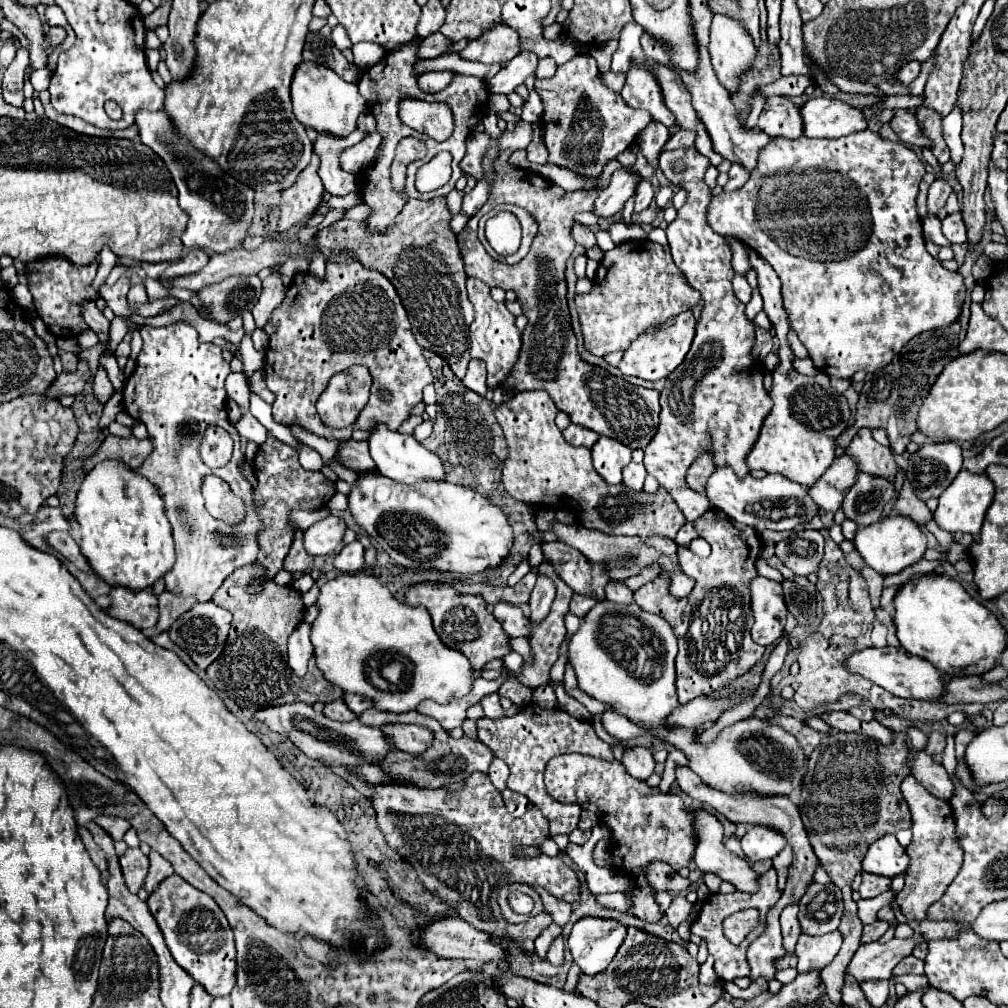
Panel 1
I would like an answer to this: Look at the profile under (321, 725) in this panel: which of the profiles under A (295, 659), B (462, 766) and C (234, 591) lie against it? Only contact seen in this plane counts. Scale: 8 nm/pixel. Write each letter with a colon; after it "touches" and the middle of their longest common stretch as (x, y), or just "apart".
A: apart
B: touches (367, 724)
C: touches (283, 704)

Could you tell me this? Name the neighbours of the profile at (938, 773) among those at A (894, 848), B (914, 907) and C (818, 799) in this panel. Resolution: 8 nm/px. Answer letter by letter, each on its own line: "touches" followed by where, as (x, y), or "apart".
A: apart
B: touches (928, 789)
C: touches (910, 761)

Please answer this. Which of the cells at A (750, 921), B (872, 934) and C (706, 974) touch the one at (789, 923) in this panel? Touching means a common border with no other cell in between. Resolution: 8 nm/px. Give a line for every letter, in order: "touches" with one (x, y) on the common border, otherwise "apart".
A: apart
B: apart
C: apart

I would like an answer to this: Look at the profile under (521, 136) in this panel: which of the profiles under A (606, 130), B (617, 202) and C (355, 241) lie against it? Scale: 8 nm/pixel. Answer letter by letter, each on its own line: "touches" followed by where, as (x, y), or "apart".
A: touches (589, 191)
B: touches (594, 200)
C: touches (461, 257)

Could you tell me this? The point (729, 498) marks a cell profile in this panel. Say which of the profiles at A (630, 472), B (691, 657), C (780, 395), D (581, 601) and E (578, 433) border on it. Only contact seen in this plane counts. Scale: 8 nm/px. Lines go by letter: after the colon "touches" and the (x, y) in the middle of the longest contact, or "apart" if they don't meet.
A: apart
B: touches (733, 519)
C: touches (790, 479)
D: apart
E: apart

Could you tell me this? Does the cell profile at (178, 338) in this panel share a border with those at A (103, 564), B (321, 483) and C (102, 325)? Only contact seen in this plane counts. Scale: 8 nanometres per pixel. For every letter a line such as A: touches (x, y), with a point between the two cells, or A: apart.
A: touches (165, 516)
B: touches (260, 526)
C: apart

